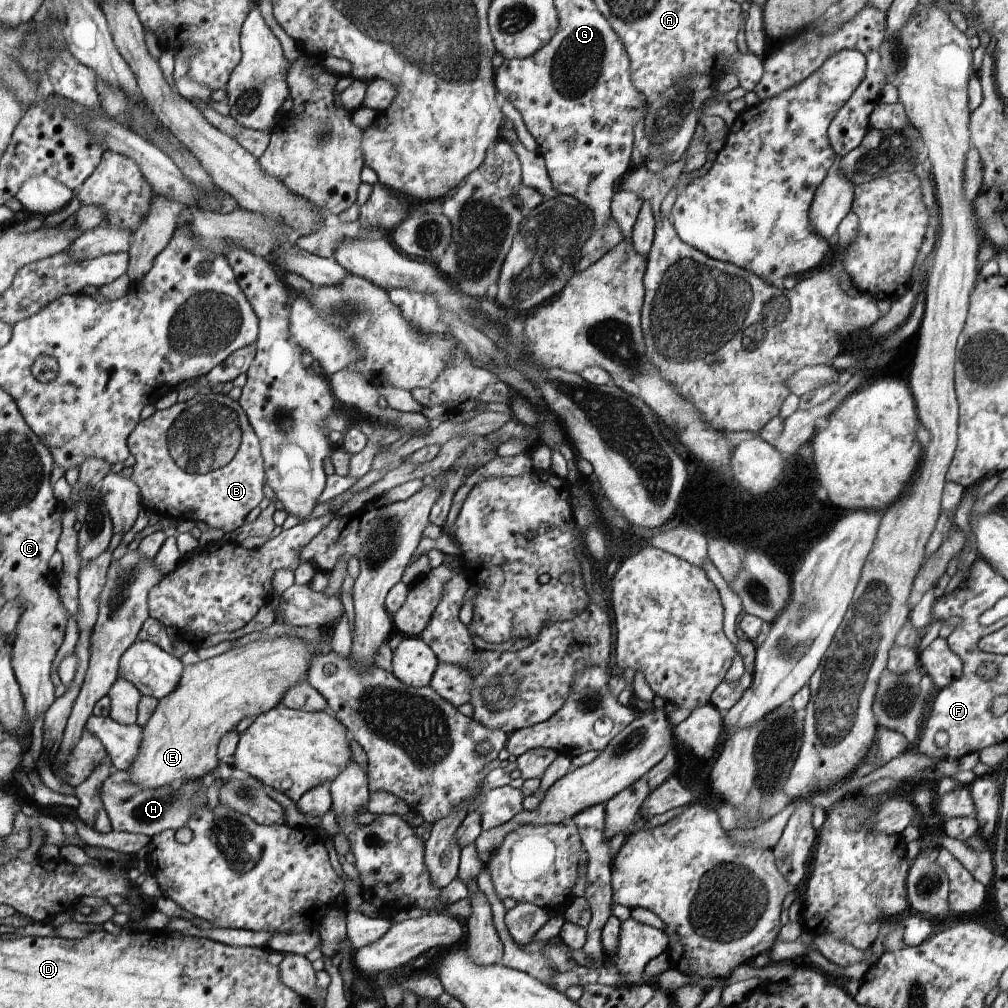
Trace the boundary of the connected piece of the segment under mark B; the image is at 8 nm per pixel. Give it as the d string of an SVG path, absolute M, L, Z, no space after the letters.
M203 390L196 393L192 399L186 402L175 403L170 408L156 410L149 418L139 420L139 424L131 432L131 436L127 438L127 445L134 456L135 464L133 465L133 473L131 479L141 488L141 499L143 506L151 513L157 513L161 517L167 519L175 519L180 522L195 522L202 520L206 526L210 528L221 528L224 532L232 532L239 526L244 524L246 515L262 502L264 492L262 492L262 484L264 484L265 462L262 462L262 443L259 441L259 435L255 433L250 421L244 416L239 401L234 401L224 393L214 393L212 390Z

